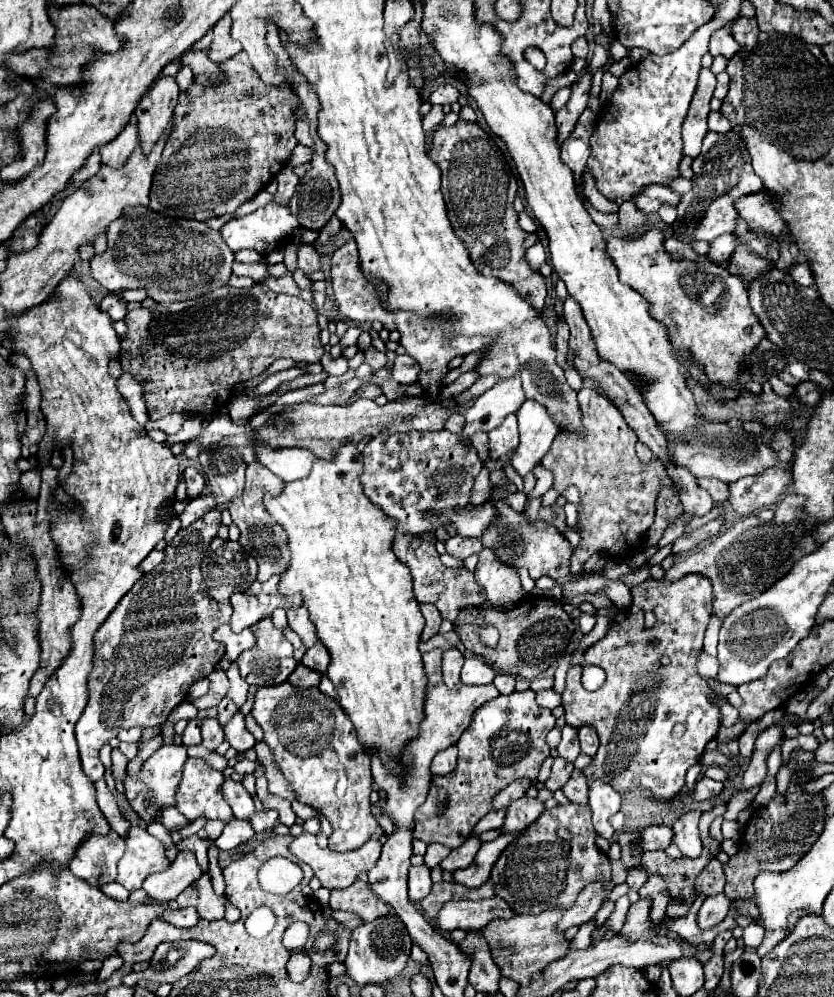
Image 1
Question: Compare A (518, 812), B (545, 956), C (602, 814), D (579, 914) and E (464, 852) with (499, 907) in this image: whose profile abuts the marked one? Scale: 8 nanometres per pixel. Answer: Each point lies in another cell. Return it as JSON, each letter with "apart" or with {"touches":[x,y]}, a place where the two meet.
{"A":"apart","B":{"touches":[496,919]},"C":"apart","D":"apart","E":"apart"}

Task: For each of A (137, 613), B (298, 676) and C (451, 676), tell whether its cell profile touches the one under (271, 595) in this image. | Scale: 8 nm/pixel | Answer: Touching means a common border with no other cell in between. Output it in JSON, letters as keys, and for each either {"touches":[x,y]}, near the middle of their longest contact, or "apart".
{"A":{"touches":[231,611]},"B":"apart","C":"apart"}

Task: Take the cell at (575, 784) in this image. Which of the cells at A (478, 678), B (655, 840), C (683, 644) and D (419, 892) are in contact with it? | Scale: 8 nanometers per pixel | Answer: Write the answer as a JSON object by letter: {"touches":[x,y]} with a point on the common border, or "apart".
{"A":"apart","B":"apart","C":{"touches":[584,776]},"D":"apart"}

